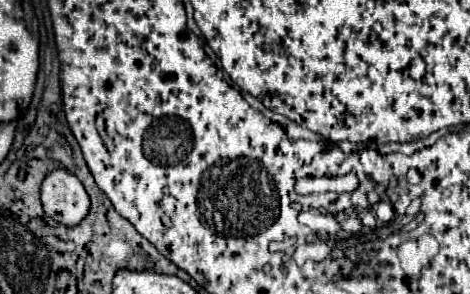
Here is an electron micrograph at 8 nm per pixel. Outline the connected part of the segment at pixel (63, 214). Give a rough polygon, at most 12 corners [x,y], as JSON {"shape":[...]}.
{"shape":[[66,169],[40,189],[44,213],[78,225],[90,209],[84,185]]}

